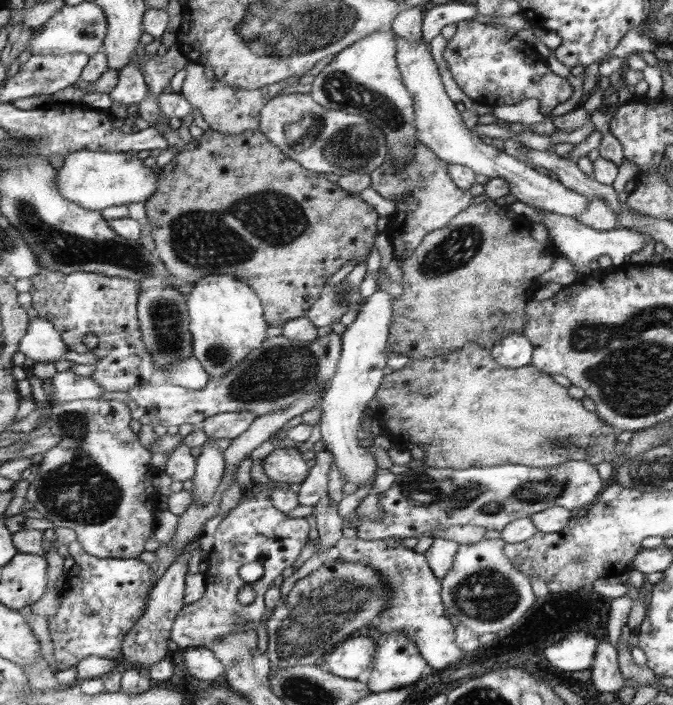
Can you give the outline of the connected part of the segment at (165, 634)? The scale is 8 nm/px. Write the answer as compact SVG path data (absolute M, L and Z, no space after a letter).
M192 552L182 553L166 569L166 572L161 574L161 577L152 584L152 590L149 592L144 614L126 634L121 654L124 656L124 660L128 660L134 668L143 668L142 670L147 672L147 669L153 664L171 656L168 650L168 640L171 638L173 622L185 605L185 578L188 574L187 570L191 557Z

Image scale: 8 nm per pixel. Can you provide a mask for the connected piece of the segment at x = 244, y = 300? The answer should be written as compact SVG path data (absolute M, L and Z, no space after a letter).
M205 276L194 282L192 293L186 294L189 304L189 327L193 333L193 356L196 357L202 368L211 376L218 378L227 372L233 371L254 348L260 349L266 340L266 320L264 320L265 310L262 310L262 301L257 292L250 288L245 281L238 280L235 276Z

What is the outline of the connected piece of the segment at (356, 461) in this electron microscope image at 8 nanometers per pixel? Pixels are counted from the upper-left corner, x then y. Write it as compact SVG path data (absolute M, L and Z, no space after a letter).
M376 289L361 305L357 318L341 334L341 355L334 376L321 398L319 421L325 451L330 451L346 483L373 484L377 464L367 448L360 446L361 419L385 377L387 340L393 315L393 295Z

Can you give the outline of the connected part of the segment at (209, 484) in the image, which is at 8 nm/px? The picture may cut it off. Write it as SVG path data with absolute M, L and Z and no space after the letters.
M208 437L202 447L202 453L196 457L195 476L191 479L194 484L192 490L193 502L197 504L208 504L220 487L220 481L224 477L224 456L223 451L216 447L214 437Z

